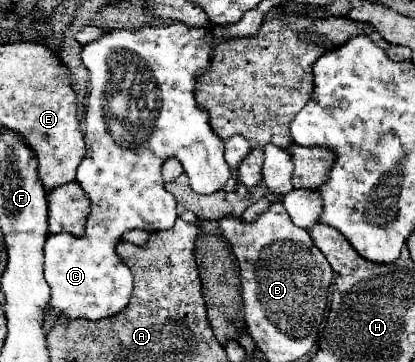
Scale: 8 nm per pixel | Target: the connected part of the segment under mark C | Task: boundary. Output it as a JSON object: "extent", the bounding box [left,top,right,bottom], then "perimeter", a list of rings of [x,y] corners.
{"extent":[44,22,232,322],"perimeter":[[[172,22],[170,26],[144,26],[143,28],[138,28],[138,30],[112,30],[112,32],[104,34],[104,36],[100,36],[98,40],[82,46],[80,58],[82,58],[82,64],[86,66],[86,70],[90,72],[90,94],[88,94],[86,118],[84,118],[86,154],[84,154],[84,158],[82,158],[82,162],[78,166],[76,182],[82,186],[82,190],[90,198],[92,212],[88,214],[88,224],[86,224],[86,232],[84,232],[82,238],[76,238],[70,232],[60,232],[60,234],[48,236],[48,240],[46,240],[46,246],[44,246],[44,278],[46,278],[48,286],[50,286],[50,300],[48,300],[48,306],[46,306],[46,320],[70,322],[70,320],[76,320],[76,318],[84,318],[84,320],[90,320],[90,322],[98,322],[102,318],[110,318],[110,316],[122,312],[128,306],[128,300],[130,300],[130,294],[132,294],[132,272],[128,270],[128,266],[116,254],[116,244],[120,242],[120,238],[122,238],[122,234],[126,230],[134,230],[134,228],[167,230],[174,226],[178,218],[176,201],[174,201],[173,195],[165,189],[161,175],[162,165],[167,158],[176,157],[180,160],[180,164],[184,164],[184,170],[186,170],[186,174],[190,178],[192,190],[198,192],[198,194],[212,194],[216,190],[222,190],[222,186],[228,182],[228,178],[232,178],[232,170],[230,170],[228,162],[224,160],[224,144],[212,132],[212,128],[208,124],[208,118],[206,118],[206,110],[202,110],[194,100],[194,82],[196,82],[194,76],[208,68],[206,64],[210,60],[210,50],[212,50],[212,36],[210,36],[208,30],[188,30],[188,26],[184,26],[180,22]]]}

